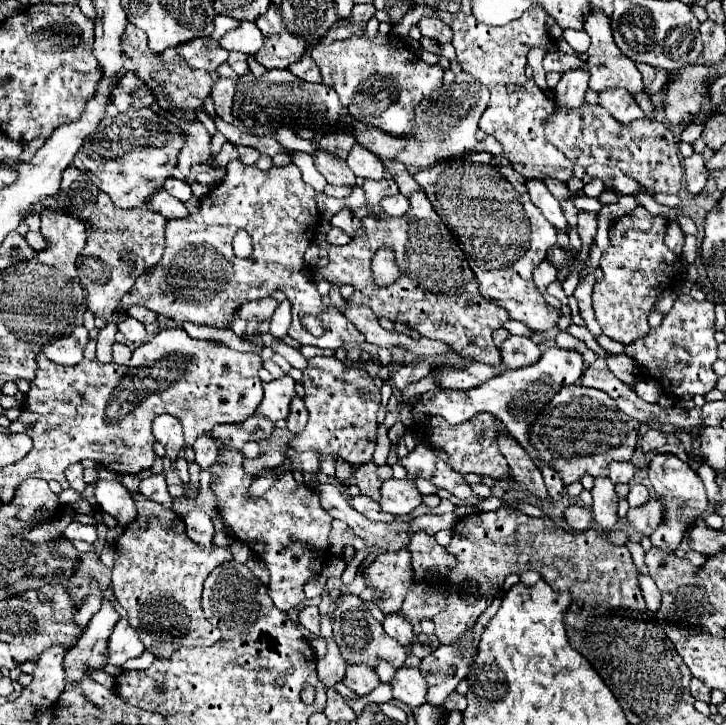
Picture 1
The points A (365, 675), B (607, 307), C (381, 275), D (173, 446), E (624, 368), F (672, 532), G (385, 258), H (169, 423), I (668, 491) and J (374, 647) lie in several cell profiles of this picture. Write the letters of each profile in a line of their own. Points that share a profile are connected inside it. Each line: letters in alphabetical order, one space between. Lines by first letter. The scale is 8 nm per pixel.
A
B
C G
D H
E
F I
J

